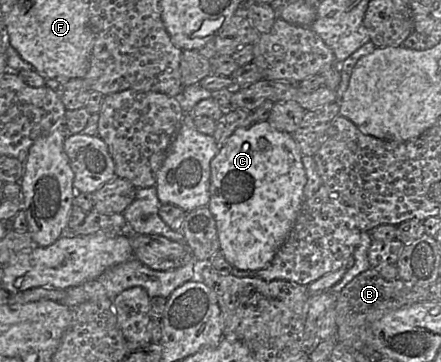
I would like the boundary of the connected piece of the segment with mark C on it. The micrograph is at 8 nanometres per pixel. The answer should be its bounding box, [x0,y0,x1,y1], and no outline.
[208,121,307,272]

